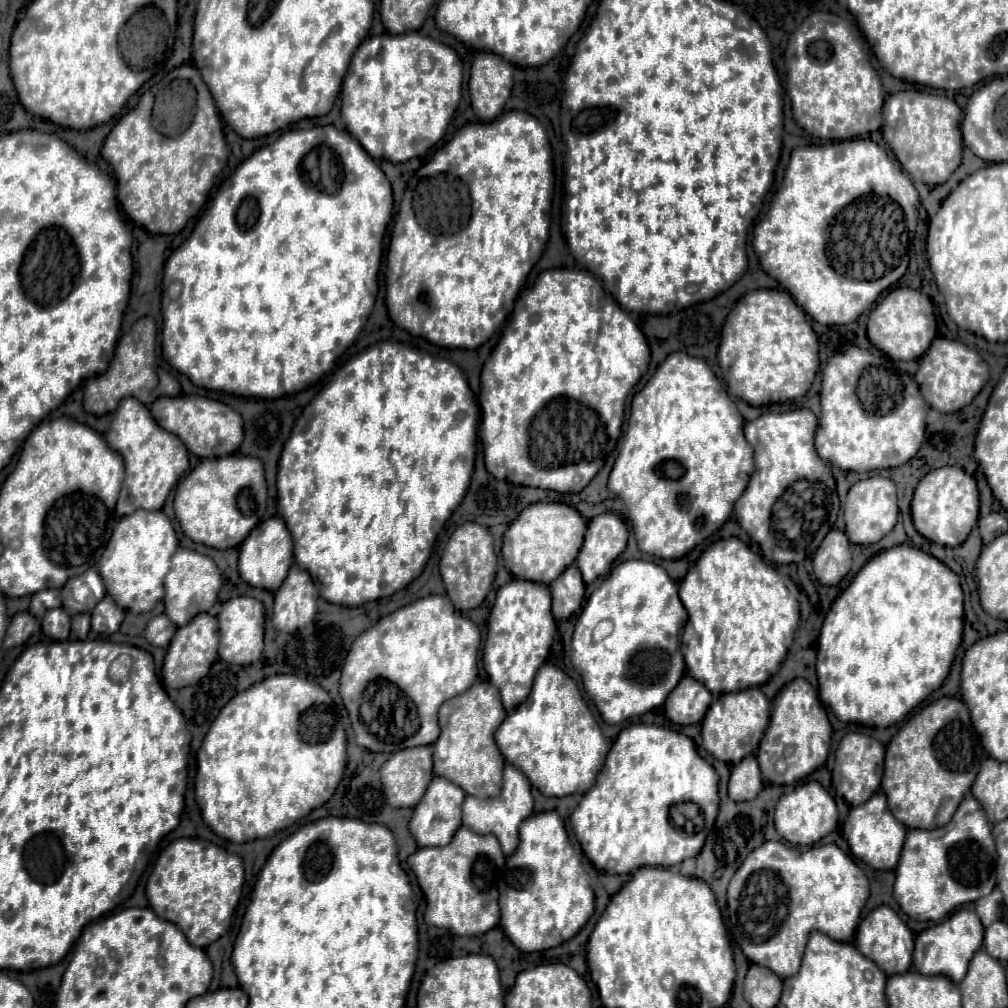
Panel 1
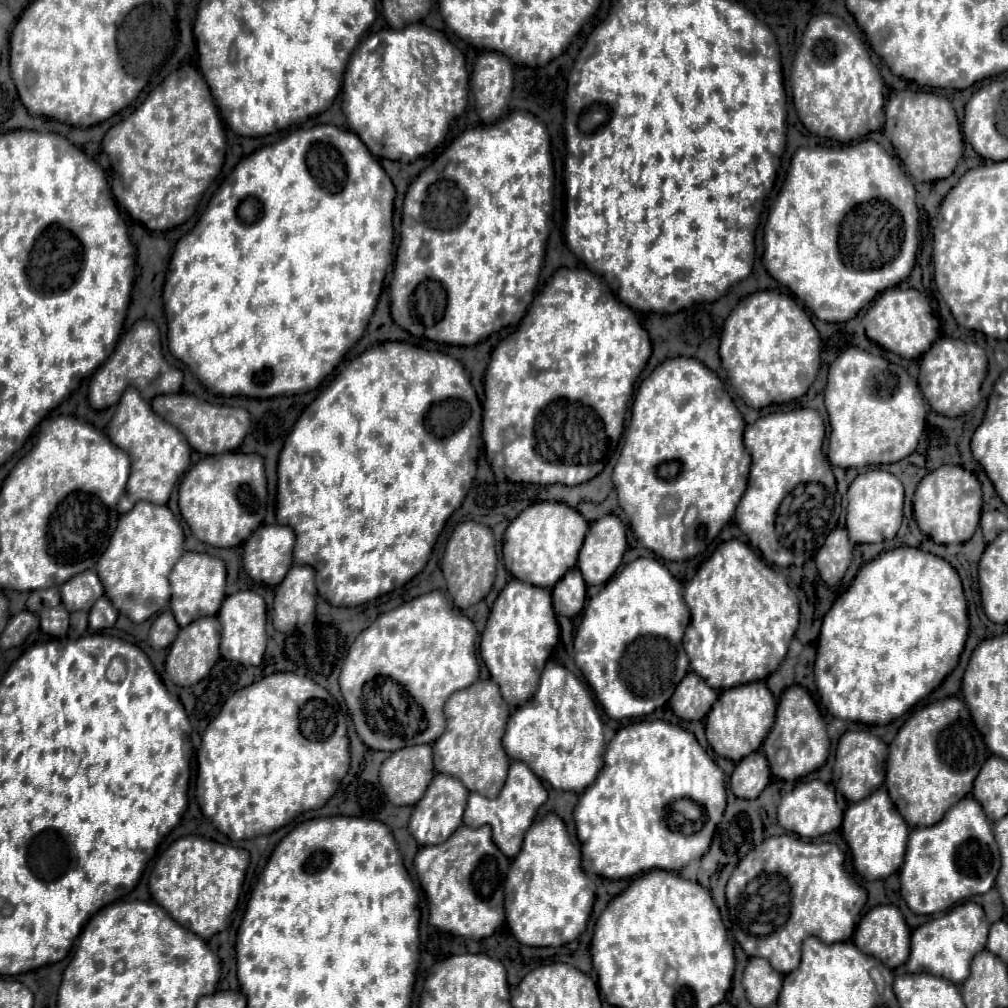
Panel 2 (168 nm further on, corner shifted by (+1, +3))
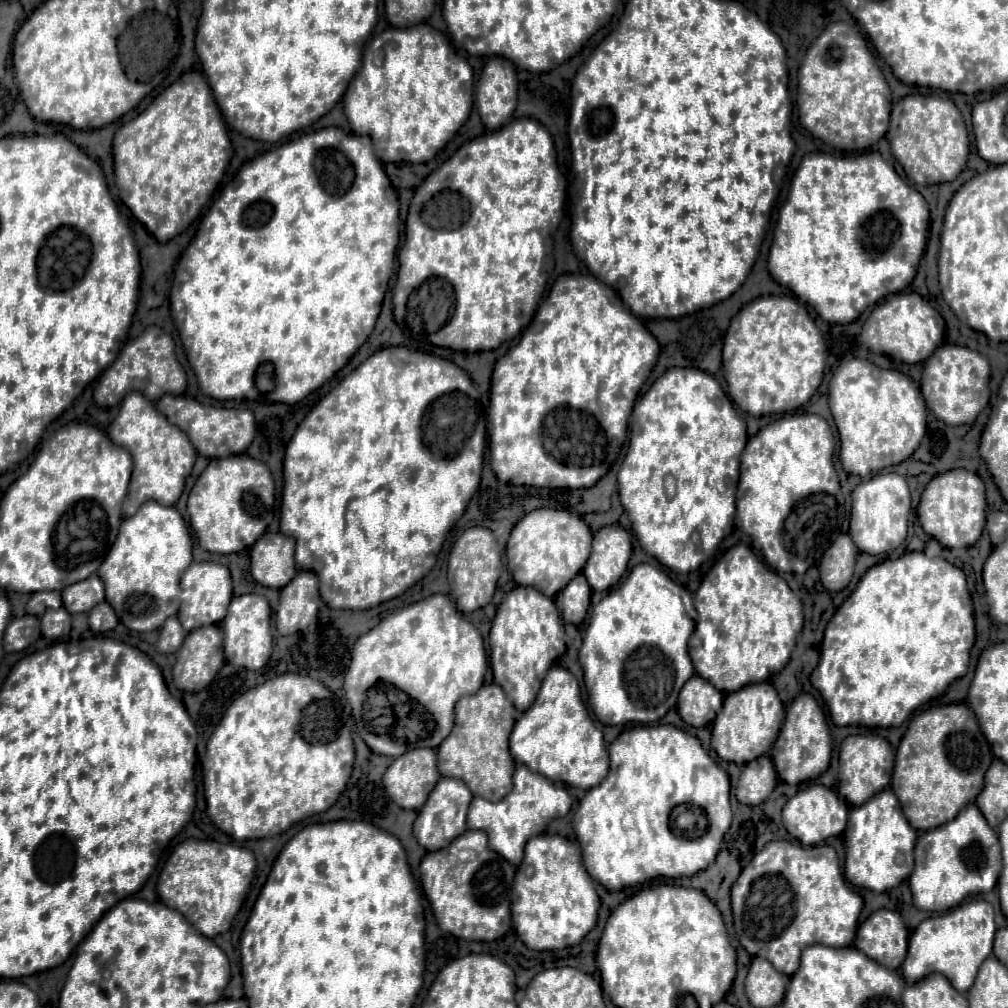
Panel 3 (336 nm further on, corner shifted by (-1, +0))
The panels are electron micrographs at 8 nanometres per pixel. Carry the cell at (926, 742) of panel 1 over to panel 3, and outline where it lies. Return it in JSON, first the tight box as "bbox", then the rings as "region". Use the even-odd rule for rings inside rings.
{"bbox":[891,704,991,830],"region":[[[951,704],[929,708],[911,720],[897,748],[891,788],[911,826],[915,830],[933,830],[955,818],[963,806],[975,802],[991,762],[991,746],[969,706]]]}

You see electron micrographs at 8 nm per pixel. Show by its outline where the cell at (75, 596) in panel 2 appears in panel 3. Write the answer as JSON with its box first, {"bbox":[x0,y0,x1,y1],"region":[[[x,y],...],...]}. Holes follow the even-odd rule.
{"bbox":[63,574,105,614],"region":[[[97,574],[89,576],[83,582],[71,584],[63,590],[63,606],[67,612],[77,614],[77,612],[89,612],[93,606],[105,600],[103,594],[103,582]]]}

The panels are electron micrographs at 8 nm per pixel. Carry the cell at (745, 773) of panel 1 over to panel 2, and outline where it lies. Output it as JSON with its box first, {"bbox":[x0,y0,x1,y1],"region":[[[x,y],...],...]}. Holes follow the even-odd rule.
{"bbox":[731,751,771,799],"region":[[[755,751],[735,765],[735,771],[731,775],[731,791],[735,793],[735,797],[755,799],[765,789],[769,779],[771,773],[767,759],[761,751]]]}

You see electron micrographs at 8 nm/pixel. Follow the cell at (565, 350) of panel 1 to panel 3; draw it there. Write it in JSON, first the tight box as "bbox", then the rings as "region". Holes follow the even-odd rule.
{"bbox":[491,274,659,488],"region":[[[561,274],[519,344],[497,360],[491,378],[491,468],[501,482],[535,488],[591,488],[617,460],[633,402],[655,366],[659,344],[611,286],[593,276]]]}

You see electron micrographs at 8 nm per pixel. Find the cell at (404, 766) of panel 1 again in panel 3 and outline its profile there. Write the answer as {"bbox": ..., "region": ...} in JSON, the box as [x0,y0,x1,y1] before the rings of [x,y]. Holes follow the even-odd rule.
{"bbox":[383,748,439,810],"region":[[[423,748],[395,758],[383,776],[383,786],[397,806],[419,810],[439,778],[435,750]]]}

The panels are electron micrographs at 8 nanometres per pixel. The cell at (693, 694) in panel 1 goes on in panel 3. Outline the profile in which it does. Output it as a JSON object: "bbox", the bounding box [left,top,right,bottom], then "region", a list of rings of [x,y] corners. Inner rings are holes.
{"bbox":[677,676,723,728],"region":[[[691,676],[691,680],[679,692],[677,710],[685,724],[693,728],[703,728],[711,724],[723,704],[723,694],[713,688],[701,676]]]}

